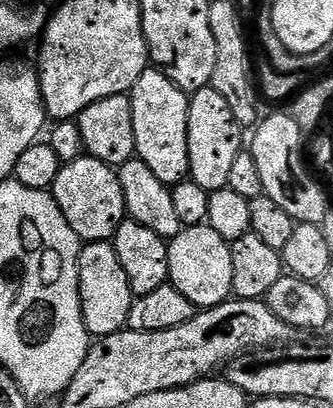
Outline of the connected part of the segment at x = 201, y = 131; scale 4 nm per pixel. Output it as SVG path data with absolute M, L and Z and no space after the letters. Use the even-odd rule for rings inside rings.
M213 85L196 90L189 99L187 112L187 156L189 178L207 191L223 190L229 185L229 175L235 159L243 153L243 127L235 120L227 100Z

